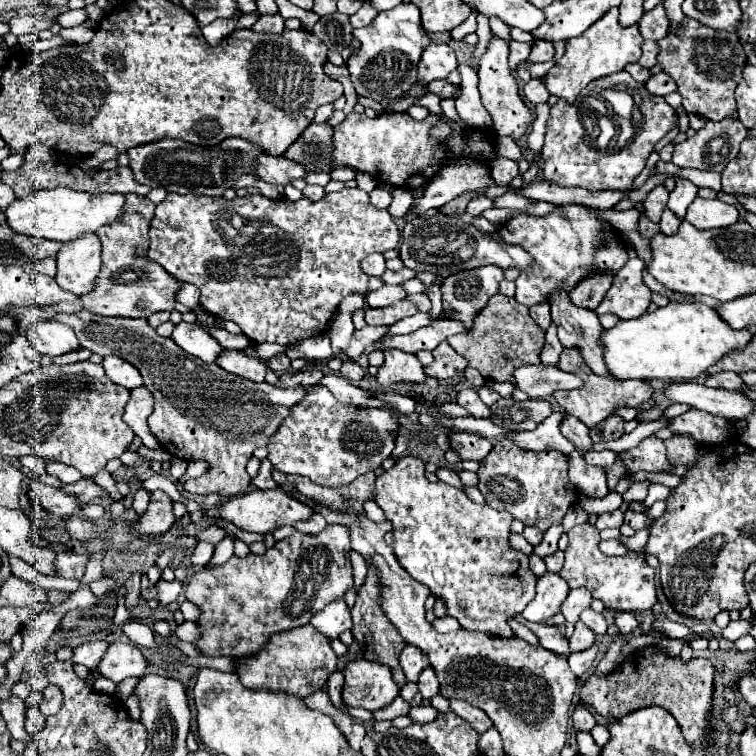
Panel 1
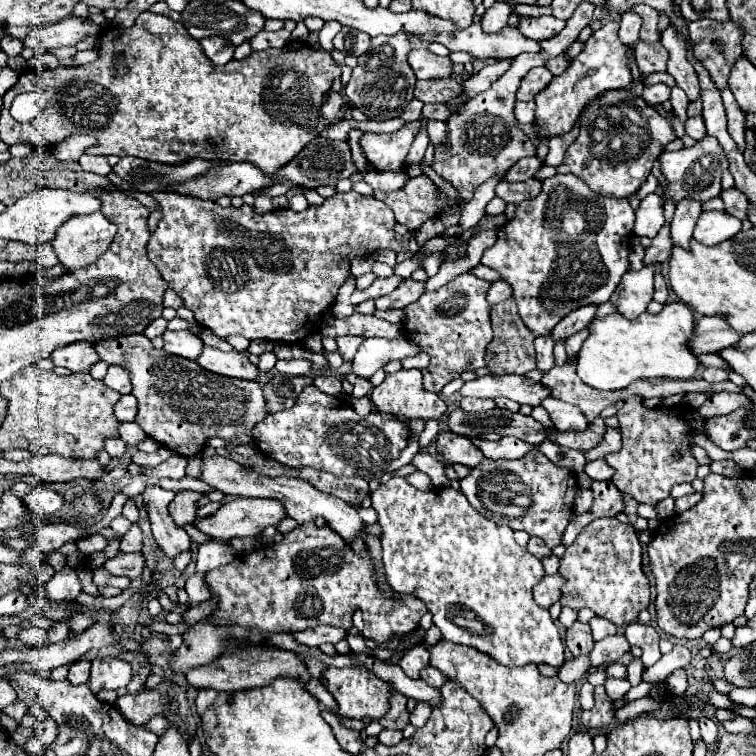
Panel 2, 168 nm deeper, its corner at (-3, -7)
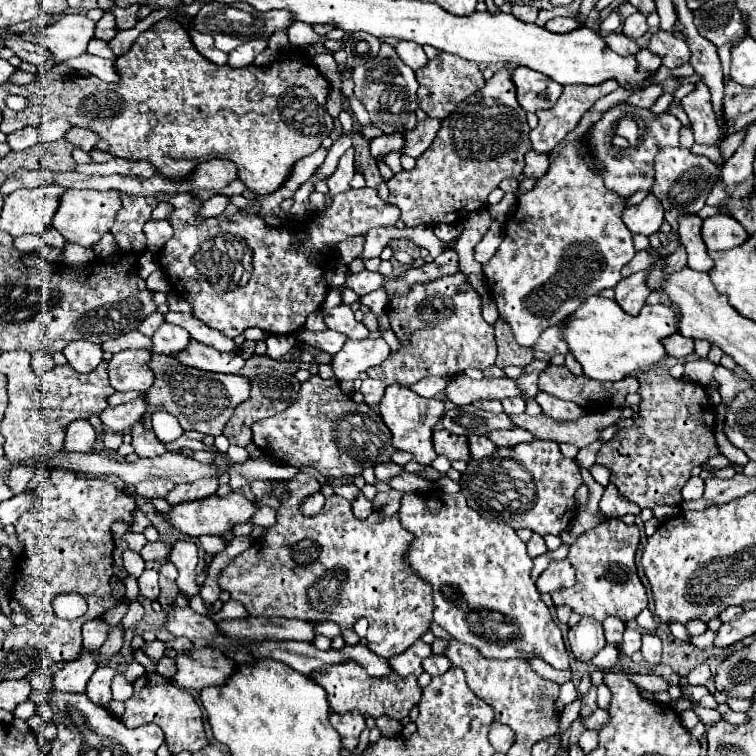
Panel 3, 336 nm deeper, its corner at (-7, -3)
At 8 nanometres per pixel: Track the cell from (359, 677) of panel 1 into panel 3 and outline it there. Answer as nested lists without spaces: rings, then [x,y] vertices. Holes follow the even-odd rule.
[[[353,660],[319,670],[319,672],[311,672],[311,678],[321,684],[327,690],[329,696],[329,704],[331,710],[337,714],[345,714],[349,710],[359,710],[365,718],[373,716],[389,716],[393,720],[403,720],[409,716],[409,710],[419,702],[421,698],[421,688],[417,684],[415,676],[395,676],[391,672],[391,676],[383,676],[383,678],[371,678],[359,664],[355,664]]]

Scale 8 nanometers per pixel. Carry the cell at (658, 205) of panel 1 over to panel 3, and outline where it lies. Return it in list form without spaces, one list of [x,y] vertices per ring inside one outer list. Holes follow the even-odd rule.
[[[649,194],[643,202],[627,206],[623,210],[621,218],[633,234],[651,236],[659,230],[659,226],[663,222],[663,206],[653,194]]]

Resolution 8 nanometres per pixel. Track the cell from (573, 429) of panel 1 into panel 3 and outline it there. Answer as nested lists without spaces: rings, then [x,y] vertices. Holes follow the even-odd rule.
[[[539,392],[535,396],[535,402],[543,408],[543,414],[547,414],[555,420],[577,420],[577,418],[585,416],[583,408],[577,406],[575,402],[565,402],[565,400],[551,396],[547,392]]]

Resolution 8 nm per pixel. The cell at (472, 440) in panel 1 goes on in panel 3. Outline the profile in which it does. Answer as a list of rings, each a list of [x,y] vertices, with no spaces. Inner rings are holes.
[[[435,430],[433,432],[433,446],[439,456],[445,456],[447,460],[465,460],[469,462],[469,448],[467,448],[467,436],[451,434],[447,430]]]

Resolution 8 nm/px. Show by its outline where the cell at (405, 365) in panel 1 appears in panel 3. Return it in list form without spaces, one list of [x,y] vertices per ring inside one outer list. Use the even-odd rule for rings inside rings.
[[[393,384],[385,390],[383,400],[379,402],[379,412],[381,412],[381,418],[383,418],[385,426],[393,434],[391,444],[397,450],[411,452],[415,462],[419,462],[423,466],[429,466],[437,458],[437,454],[433,450],[433,444],[431,444],[431,434],[433,434],[435,424],[441,420],[441,416],[445,412],[445,402],[435,400],[435,398],[421,398],[413,390]]]

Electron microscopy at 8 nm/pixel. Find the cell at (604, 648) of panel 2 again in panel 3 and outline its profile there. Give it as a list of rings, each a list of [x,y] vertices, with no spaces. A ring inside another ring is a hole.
[[[627,628],[625,634],[623,634],[623,648],[619,650],[621,656],[631,656],[633,652],[639,650],[639,644],[641,644],[641,632],[635,630],[635,628]]]

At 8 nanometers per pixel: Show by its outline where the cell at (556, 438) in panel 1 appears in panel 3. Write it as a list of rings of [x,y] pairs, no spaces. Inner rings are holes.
[[[469,434],[467,444],[469,444],[469,452],[471,452],[473,460],[481,460],[485,456],[491,456],[497,450],[497,446],[487,436],[479,436],[479,434]]]

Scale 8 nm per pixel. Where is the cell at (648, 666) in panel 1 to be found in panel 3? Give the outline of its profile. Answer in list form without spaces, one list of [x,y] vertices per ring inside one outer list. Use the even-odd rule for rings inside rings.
[[[591,686],[589,692],[581,698],[581,710],[579,710],[579,714],[581,716],[589,716],[593,710],[597,710],[597,704],[595,704],[595,688]]]

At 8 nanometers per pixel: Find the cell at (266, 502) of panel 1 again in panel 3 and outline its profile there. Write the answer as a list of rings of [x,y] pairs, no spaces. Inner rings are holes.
[[[229,492],[227,496],[207,496],[203,500],[195,502],[181,502],[177,506],[171,506],[169,514],[161,514],[175,530],[179,530],[185,536],[203,536],[203,534],[213,534],[213,536],[225,536],[231,532],[231,528],[239,522],[251,522],[257,506],[249,500],[245,500],[243,494],[239,492]]]

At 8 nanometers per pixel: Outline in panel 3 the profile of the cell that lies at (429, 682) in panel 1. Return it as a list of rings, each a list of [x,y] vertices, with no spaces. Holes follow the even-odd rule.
[[[431,654],[431,656],[427,656],[427,658],[423,660],[423,668],[425,668],[425,672],[429,672],[431,676],[439,676],[439,674],[445,674],[445,672],[451,668],[451,662],[449,662],[445,656],[435,656],[435,654]]]

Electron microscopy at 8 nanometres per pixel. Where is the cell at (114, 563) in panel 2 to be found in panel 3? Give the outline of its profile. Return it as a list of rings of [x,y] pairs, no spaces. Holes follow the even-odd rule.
[[[147,542],[141,550],[143,560],[167,560],[171,554],[171,544],[165,542]]]

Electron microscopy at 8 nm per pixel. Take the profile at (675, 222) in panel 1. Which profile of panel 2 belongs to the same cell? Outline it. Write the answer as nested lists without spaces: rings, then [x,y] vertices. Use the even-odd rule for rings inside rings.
[[[663,224],[663,228],[659,230],[659,234],[653,238],[651,246],[645,250],[645,264],[653,264],[653,262],[667,262],[669,254],[673,248],[673,240],[669,234],[669,224]]]

